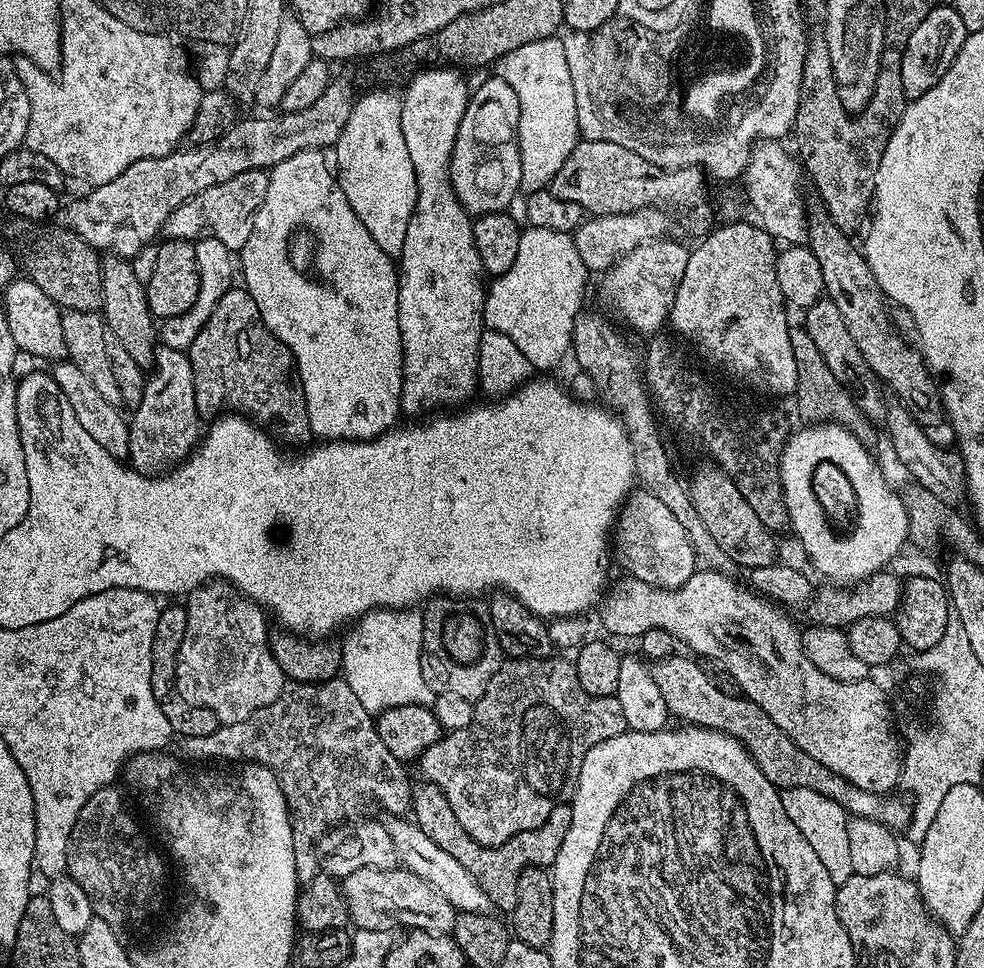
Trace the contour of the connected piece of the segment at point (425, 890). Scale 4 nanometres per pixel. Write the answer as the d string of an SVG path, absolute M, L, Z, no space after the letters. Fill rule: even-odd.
M403 866L391 868L363 868L343 877L342 891L348 904L348 915L356 928L378 930L391 929L392 924L401 924L404 930L419 930L437 934L451 933L458 915L456 909L418 874Z

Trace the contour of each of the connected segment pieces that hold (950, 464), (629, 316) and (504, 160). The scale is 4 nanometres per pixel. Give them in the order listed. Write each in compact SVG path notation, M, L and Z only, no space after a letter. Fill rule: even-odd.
M903 403L894 404L888 412L888 436L892 439L892 448L897 458L912 471L911 479L930 490L930 494L934 494L934 498L938 498L938 502L942 502L945 508L955 510L960 503L963 505L968 499L968 479L964 459L960 457L959 451L935 444L928 437L931 436L929 429L922 427Z
M668 239L647 240L603 273L600 292L605 302L636 332L656 334L663 324L665 327L669 323L678 282L682 282L682 274L686 274L689 249Z
M499 74L489 75L482 86L472 88L468 97L466 114L462 114L462 126L458 126L458 134L454 138L454 154L450 158L450 178L454 186L454 194L458 202L473 217L485 216L491 212L502 212L509 207L508 203L521 191L522 158L518 142L518 94L514 94L514 86L506 82Z

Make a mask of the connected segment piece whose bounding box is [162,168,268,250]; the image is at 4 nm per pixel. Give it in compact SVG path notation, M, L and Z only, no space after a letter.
M263 168L246 170L238 174L238 178L230 178L230 182L222 182L210 186L210 190L202 190L202 194L194 194L165 222L162 232L170 240L198 241L206 238L218 238L222 246L233 250L244 247L246 238L250 238L250 230L254 226L254 218L266 198L268 189L268 172Z

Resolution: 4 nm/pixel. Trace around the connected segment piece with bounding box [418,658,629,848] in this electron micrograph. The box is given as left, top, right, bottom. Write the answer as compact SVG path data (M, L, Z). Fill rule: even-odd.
M505 659L501 663L500 669L488 678L488 685L480 699L475 701L470 726L466 726L457 732L441 735L440 740L434 742L434 746L430 746L425 750L418 761L420 772L424 775L423 779L427 783L440 788L442 794L446 794L446 802L450 802L450 810L454 810L458 822L462 822L462 830L466 830L466 834L470 834L470 838L474 838L474 842L478 842L487 848L497 848L506 842L510 842L510 838L514 838L514 834L522 834L540 828L542 822L546 822L546 818L550 818L550 810L554 810L556 804L567 804L575 796L578 778L582 770L582 762L588 751L594 746L598 746L598 742L606 742L606 738L614 738L618 734L629 731L626 714L622 714L622 702L618 702L616 696L591 696L586 694L586 690L582 690L582 686L578 682L575 663L571 659L556 659Z

